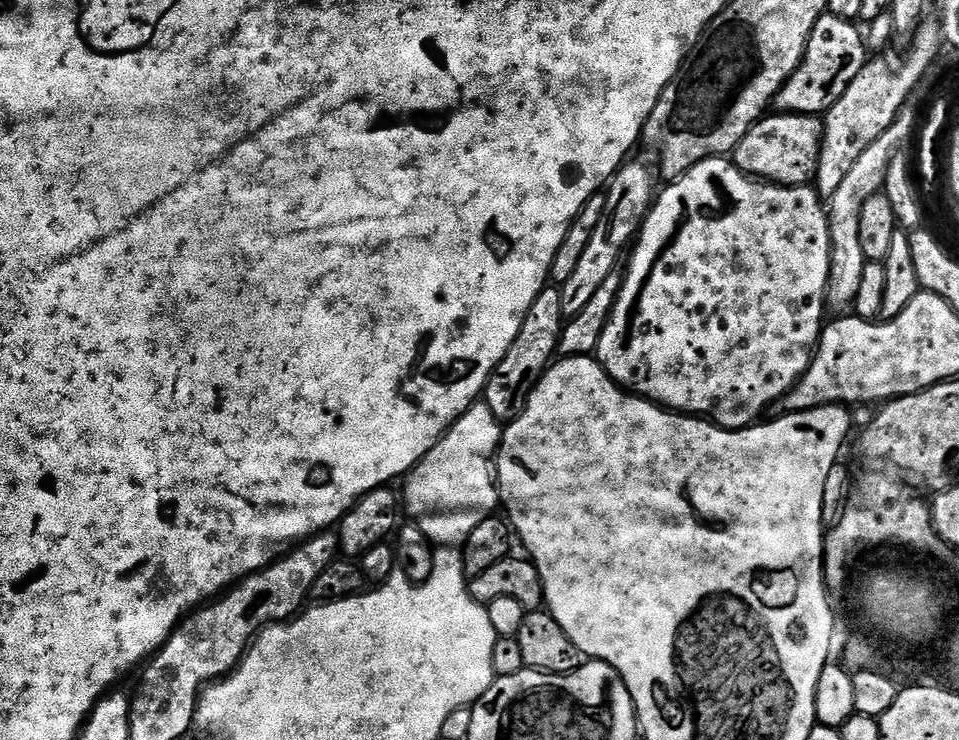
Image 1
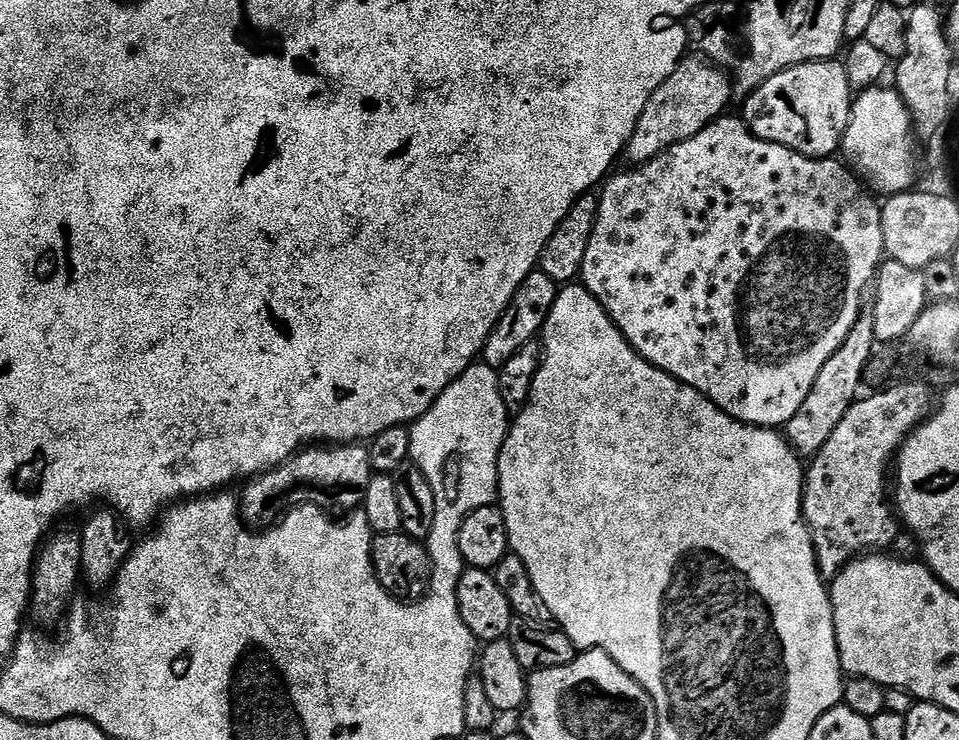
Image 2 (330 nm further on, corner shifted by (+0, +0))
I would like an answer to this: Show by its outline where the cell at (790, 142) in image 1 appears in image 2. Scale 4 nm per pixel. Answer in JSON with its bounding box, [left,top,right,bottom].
[742,59,854,158]

